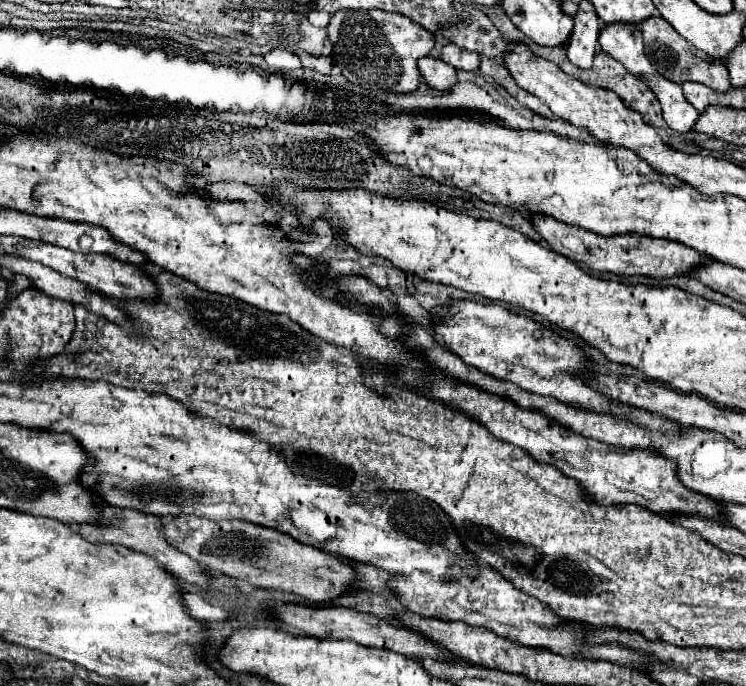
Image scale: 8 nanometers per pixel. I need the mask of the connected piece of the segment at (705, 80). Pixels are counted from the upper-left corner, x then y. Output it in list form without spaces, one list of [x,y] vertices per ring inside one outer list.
[[[650,17],[640,25],[640,31],[644,35],[644,49],[646,49],[646,57],[650,59],[650,63],[654,65],[654,69],[670,79],[672,83],[702,83],[714,91],[726,93],[730,89],[730,79],[728,79],[728,69],[722,61],[718,59],[710,59],[710,57],[696,57],[694,49],[690,47],[690,43],[686,43],[686,39],[682,39],[674,27],[670,27],[670,23],[666,23],[662,17]]]

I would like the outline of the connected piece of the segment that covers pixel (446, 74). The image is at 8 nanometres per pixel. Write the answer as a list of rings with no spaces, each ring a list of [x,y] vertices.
[[[432,55],[418,59],[418,71],[428,83],[428,87],[436,91],[448,91],[456,83],[456,69]]]

